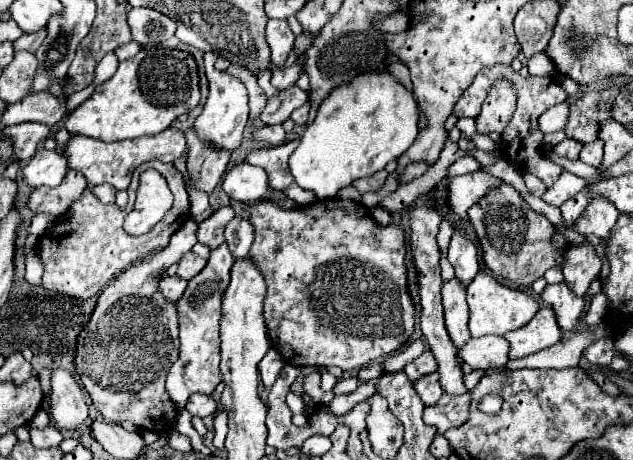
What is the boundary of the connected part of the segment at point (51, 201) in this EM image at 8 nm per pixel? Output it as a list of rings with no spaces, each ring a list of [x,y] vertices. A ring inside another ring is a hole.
[[[70,170],[64,176],[60,186],[56,186],[56,188],[40,186],[40,188],[32,190],[32,194],[28,196],[26,206],[34,214],[60,216],[60,214],[64,214],[68,210],[68,206],[72,202],[76,202],[76,198],[80,198],[84,188],[86,188],[86,182],[84,182],[82,174],[76,174],[74,170]]]

